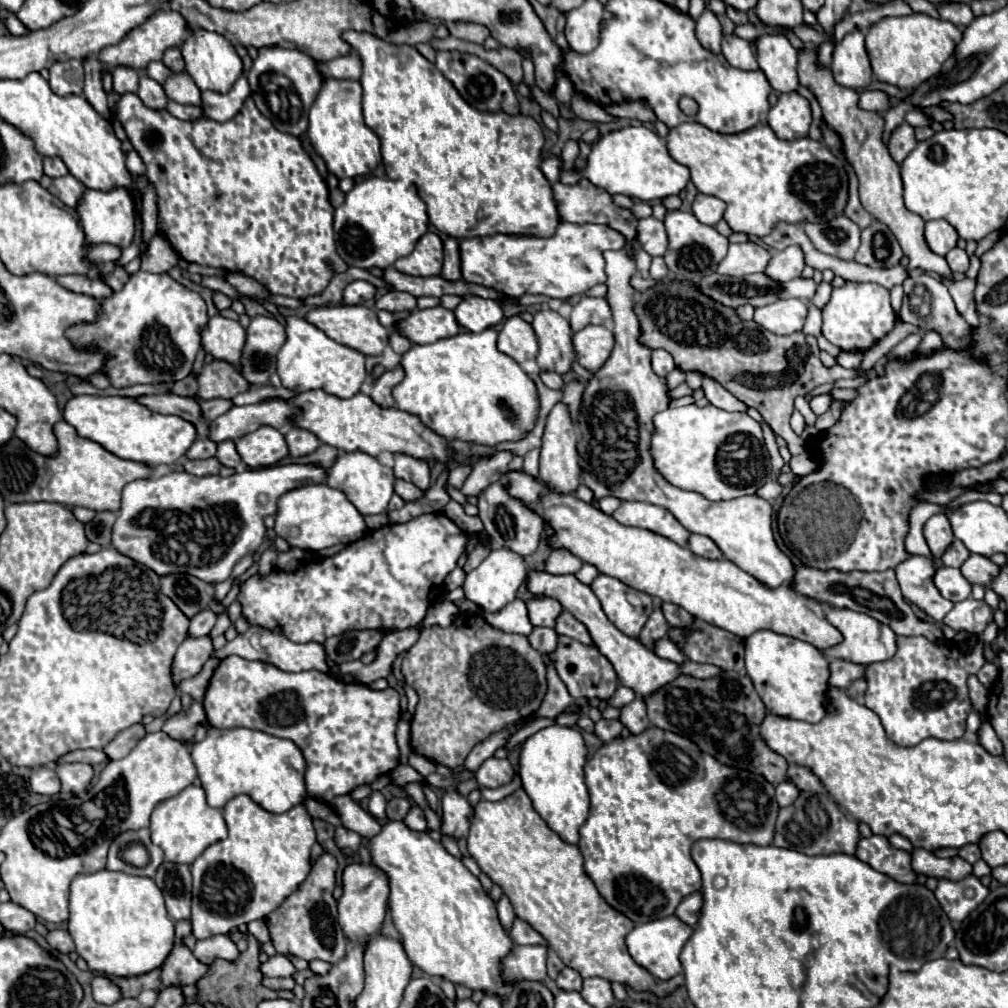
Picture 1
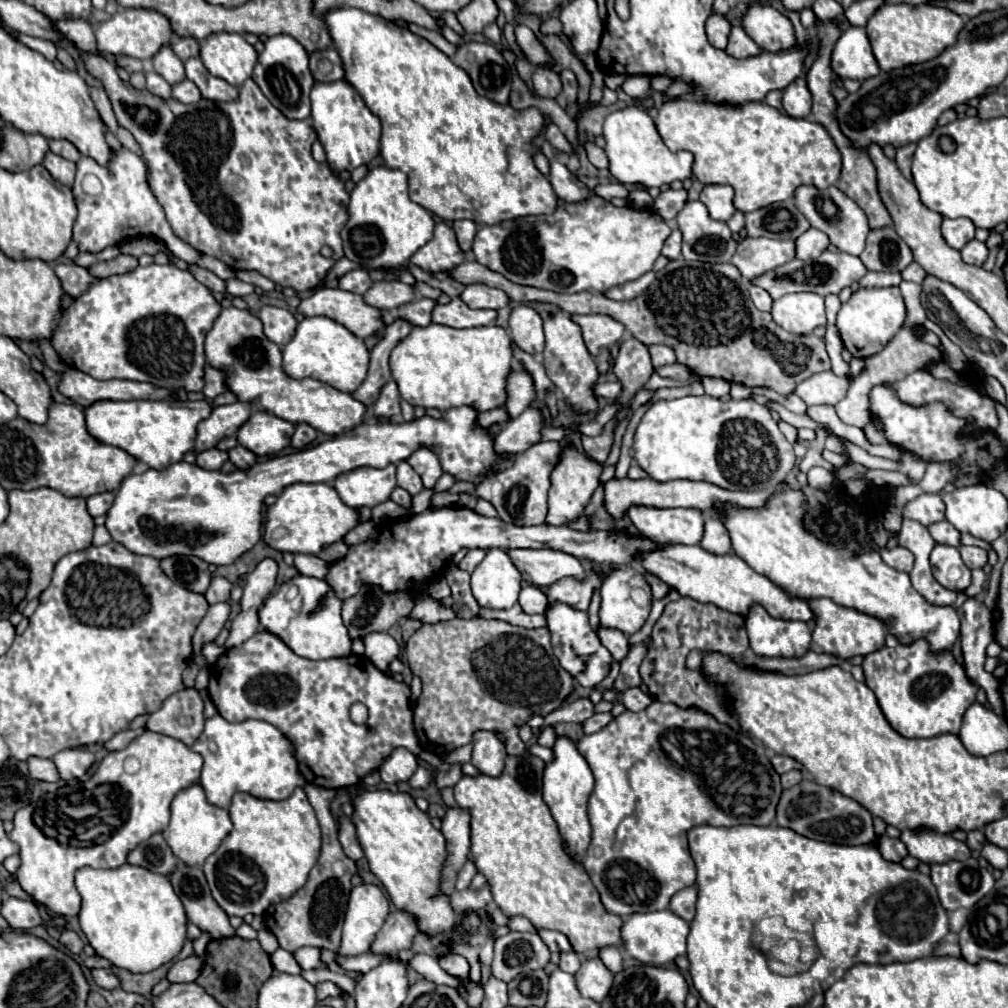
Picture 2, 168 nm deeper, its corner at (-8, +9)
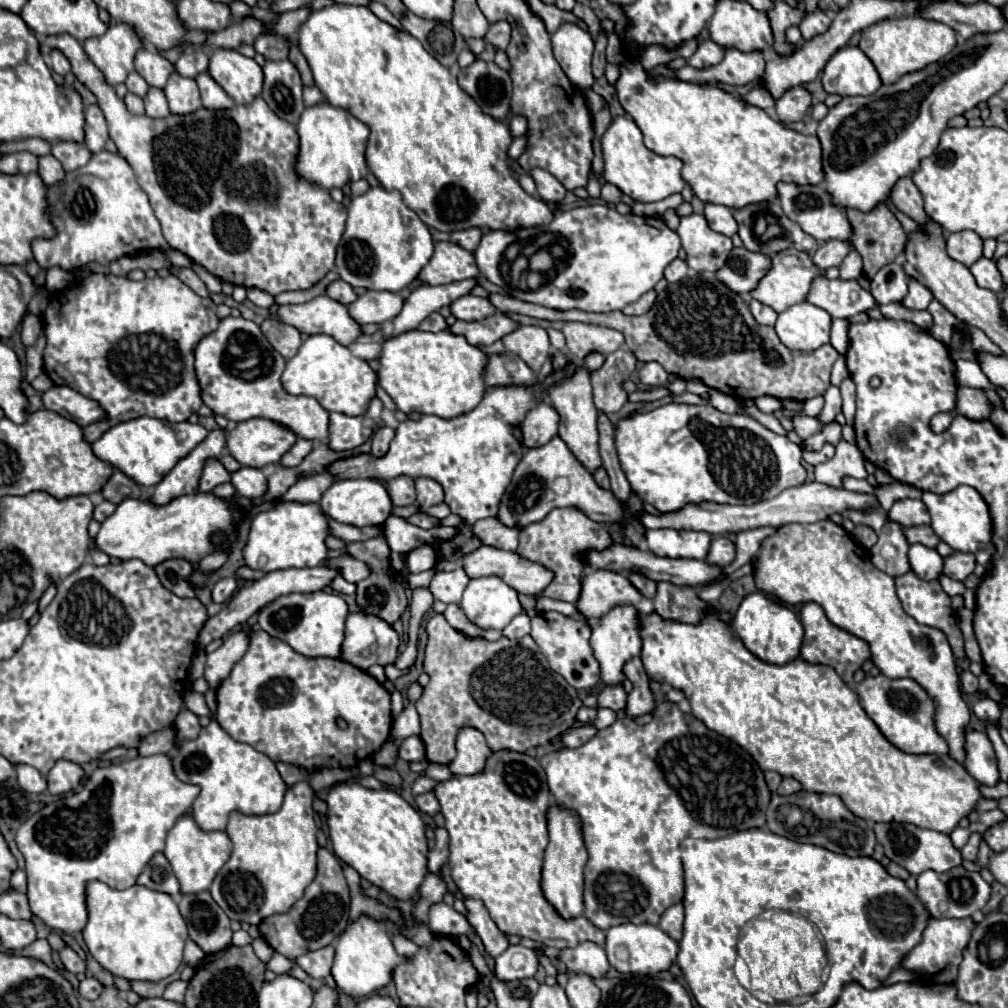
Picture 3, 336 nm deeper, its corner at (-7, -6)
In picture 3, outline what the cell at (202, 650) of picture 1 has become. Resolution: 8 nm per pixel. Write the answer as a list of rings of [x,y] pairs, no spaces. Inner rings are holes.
[[[315,566],[315,568],[287,568],[287,570],[275,570],[275,572],[269,572],[265,574],[261,580],[253,582],[251,586],[245,586],[241,590],[237,590],[233,594],[233,598],[229,600],[229,604],[213,618],[207,620],[207,624],[203,626],[203,630],[199,632],[199,640],[197,640],[197,646],[207,646],[211,640],[215,638],[221,638],[225,636],[227,632],[231,632],[235,626],[241,626],[247,624],[247,620],[259,610],[263,608],[265,604],[273,602],[277,596],[283,596],[283,594],[291,594],[291,592],[317,592],[317,590],[323,590],[325,586],[329,586],[333,582],[335,576],[339,576],[341,572],[337,568],[329,568],[329,566]]]

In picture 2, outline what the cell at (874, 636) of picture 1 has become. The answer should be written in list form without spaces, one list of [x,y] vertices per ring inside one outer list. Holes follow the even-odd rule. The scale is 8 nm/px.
[[[812,599],[810,607],[816,615],[816,625],[812,633],[812,651],[816,653],[832,653],[840,659],[848,659],[854,655],[868,655],[884,649],[886,645],[886,623],[878,617],[866,615],[862,611],[842,607],[832,599]]]

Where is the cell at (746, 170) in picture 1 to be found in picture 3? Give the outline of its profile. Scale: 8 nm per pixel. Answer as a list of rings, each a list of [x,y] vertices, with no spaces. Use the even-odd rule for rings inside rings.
[[[625,58],[619,64],[615,90],[623,110],[639,126],[645,146],[661,156],[675,156],[683,162],[683,178],[703,202],[723,204],[727,208],[743,208],[761,200],[775,200],[775,184],[789,180],[795,184],[821,182],[821,142],[817,136],[795,132],[781,122],[769,118],[765,110],[747,104],[739,94],[731,94],[713,82],[685,82],[675,76],[649,76],[635,58]]]

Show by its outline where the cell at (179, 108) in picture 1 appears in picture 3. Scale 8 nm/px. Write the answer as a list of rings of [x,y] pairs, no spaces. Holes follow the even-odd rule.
[[[173,72],[163,88],[169,110],[173,114],[189,114],[201,108],[201,98],[199,98],[199,88],[193,78],[185,78],[179,72]]]

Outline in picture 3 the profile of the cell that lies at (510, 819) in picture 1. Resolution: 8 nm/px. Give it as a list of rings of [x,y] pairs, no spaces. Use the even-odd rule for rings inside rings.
[[[511,750],[493,752],[485,762],[483,772],[473,776],[453,776],[451,780],[439,782],[433,788],[433,794],[441,804],[445,830],[449,832],[449,874],[457,888],[463,892],[463,896],[483,902],[499,930],[503,930],[505,934],[531,938],[559,950],[577,946],[585,940],[591,940],[599,946],[605,942],[603,930],[589,924],[589,920],[583,916],[563,920],[561,916],[557,916],[557,912],[553,912],[553,906],[541,894],[543,850],[549,842],[547,810],[553,798],[549,786],[545,784],[545,770],[541,768],[537,758]]]

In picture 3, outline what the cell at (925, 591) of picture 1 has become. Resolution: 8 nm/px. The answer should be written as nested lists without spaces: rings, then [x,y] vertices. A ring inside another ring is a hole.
[[[885,524],[879,530],[879,542],[871,548],[871,562],[889,576],[899,576],[901,572],[911,570],[907,550],[909,542],[905,540],[899,524]]]

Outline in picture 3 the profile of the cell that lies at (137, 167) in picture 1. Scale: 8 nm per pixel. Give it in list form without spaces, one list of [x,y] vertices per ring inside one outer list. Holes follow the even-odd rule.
[[[107,150],[93,154],[85,166],[67,172],[63,180],[47,186],[45,196],[47,216],[55,228],[55,236],[35,238],[31,242],[33,258],[43,270],[53,266],[71,270],[73,266],[89,262],[107,266],[121,256],[169,248],[161,234],[159,220],[155,218],[145,192],[139,188],[133,170],[117,154]],[[87,192],[91,202],[87,202]]]

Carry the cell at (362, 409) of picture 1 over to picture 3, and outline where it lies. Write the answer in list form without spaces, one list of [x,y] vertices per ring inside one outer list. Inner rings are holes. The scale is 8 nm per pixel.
[[[227,316],[219,328],[205,336],[195,348],[195,376],[201,386],[203,402],[227,420],[241,422],[249,418],[269,418],[293,428],[297,436],[325,440],[329,428],[329,412],[309,396],[291,396],[281,386],[281,364],[285,358],[267,342],[259,326],[245,318]]]

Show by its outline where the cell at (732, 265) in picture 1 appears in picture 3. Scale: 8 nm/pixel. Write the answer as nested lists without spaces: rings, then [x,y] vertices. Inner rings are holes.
[[[783,250],[773,256],[773,272],[761,280],[761,288],[753,292],[753,298],[771,306],[775,312],[783,312],[793,304],[805,302],[811,282],[823,276],[813,264],[811,256],[799,250]]]

